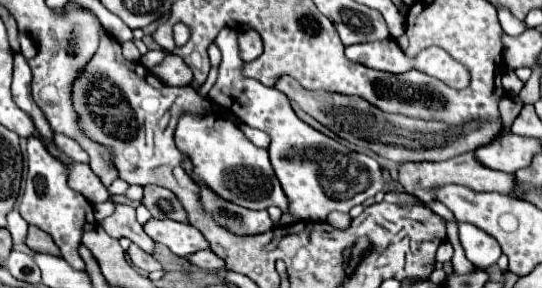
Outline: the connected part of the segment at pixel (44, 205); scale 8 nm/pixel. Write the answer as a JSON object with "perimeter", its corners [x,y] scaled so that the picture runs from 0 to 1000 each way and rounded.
{"perimeter":[[[52,479],[52,618],[48,618],[48,660],[37,701],[33,736],[52,778],[70,785],[74,799],[89,806],[103,854],[111,861],[114,896],[140,938],[155,938],[155,910],[144,882],[148,826],[159,792],[170,792],[177,778],[170,743],[170,708],[148,674],[137,667],[125,646],[125,583],[100,556],[74,486]]]}

